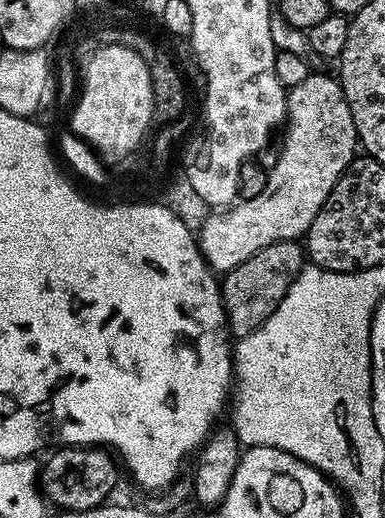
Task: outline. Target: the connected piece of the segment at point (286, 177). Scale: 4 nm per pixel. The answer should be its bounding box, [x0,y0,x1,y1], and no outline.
[199,74,359,274]

